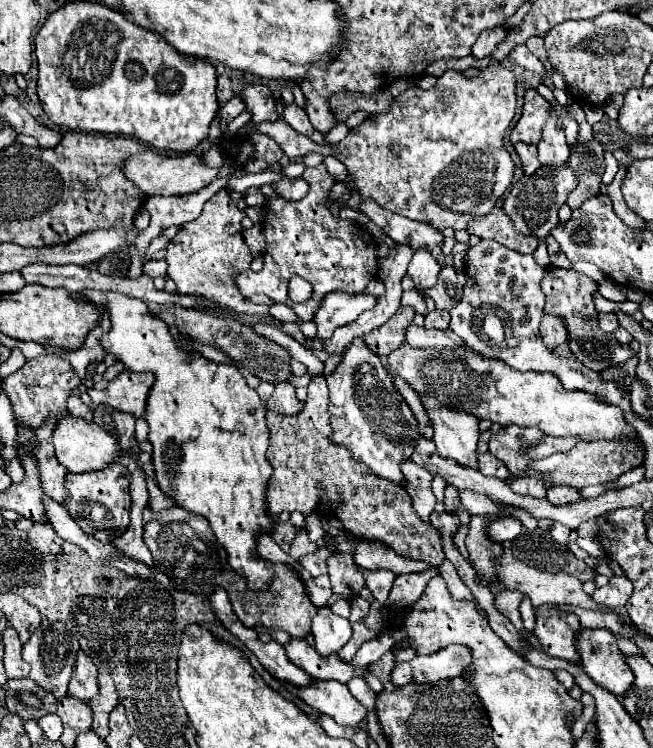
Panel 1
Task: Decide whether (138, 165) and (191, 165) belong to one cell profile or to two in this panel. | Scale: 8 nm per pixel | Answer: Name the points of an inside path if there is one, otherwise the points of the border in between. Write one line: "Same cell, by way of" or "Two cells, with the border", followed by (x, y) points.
Same cell, by way of (187, 167)

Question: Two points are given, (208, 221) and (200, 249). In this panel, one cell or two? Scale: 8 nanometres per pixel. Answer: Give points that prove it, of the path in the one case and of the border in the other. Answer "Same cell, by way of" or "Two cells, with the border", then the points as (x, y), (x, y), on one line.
Same cell, by way of (204, 234)

